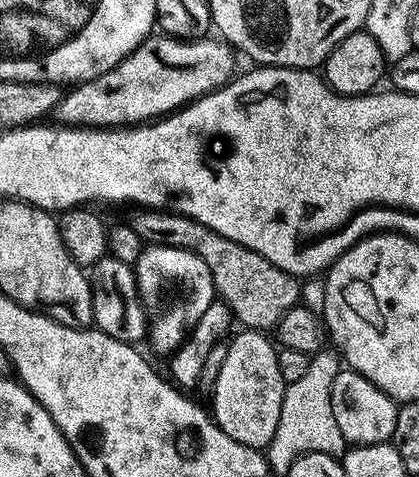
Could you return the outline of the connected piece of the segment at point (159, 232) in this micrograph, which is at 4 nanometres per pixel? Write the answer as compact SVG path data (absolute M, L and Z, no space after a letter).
M137 209L140 211L130 218L134 232L138 232L140 239L148 244L181 246L184 250L194 251L201 263L210 268L217 293L228 303L235 321L241 322L241 327L267 331L267 326L275 327L285 312L300 302L301 283L282 268L270 264L266 256L214 232L186 214L160 209Z

